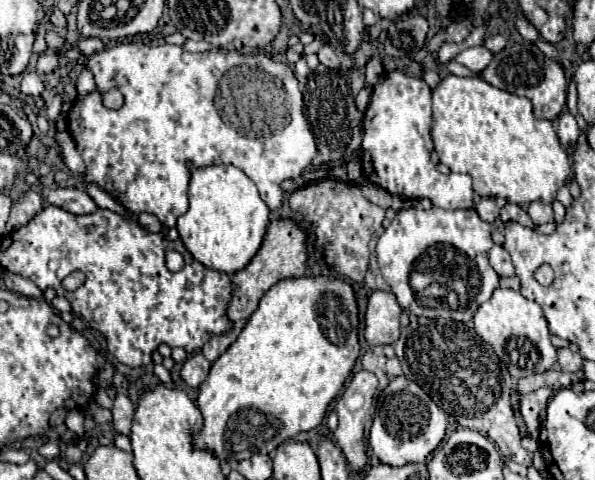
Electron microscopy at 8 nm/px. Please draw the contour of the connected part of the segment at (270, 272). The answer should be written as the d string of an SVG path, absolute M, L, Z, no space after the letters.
M276 220L268 226L264 242L262 242L260 250L256 252L256 256L248 262L246 268L232 274L234 290L232 290L232 298L228 302L228 310L226 310L226 316L232 322L242 322L242 320L250 318L250 314L258 308L260 298L280 280L300 278L306 274L304 242L306 242L306 234L290 220Z

